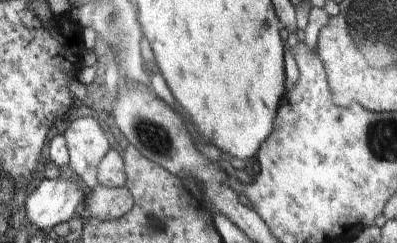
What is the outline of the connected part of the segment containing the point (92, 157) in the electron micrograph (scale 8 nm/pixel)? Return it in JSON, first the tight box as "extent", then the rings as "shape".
{"extent":[62,115,110,189],"shape":[[[84,115],[74,121],[68,119],[62,125],[62,137],[66,139],[70,157],[68,167],[72,169],[74,177],[88,189],[94,189],[98,185],[98,163],[110,151],[110,145],[98,127],[98,121]]]}

